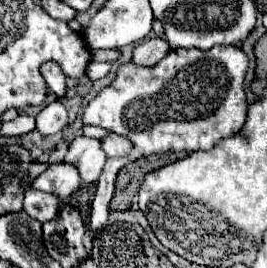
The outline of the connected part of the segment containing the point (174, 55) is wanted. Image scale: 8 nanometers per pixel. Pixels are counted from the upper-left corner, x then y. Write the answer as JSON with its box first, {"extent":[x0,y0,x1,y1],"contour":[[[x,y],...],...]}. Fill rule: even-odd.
{"extent":[82,46,248,234],"contour":[[[216,46],[206,52],[198,48],[178,48],[170,50],[150,68],[132,62],[120,66],[114,82],[88,104],[82,116],[84,124],[94,124],[132,140],[130,154],[106,160],[92,202],[92,234],[108,222],[108,202],[114,194],[114,180],[126,164],[140,156],[160,152],[210,150],[218,140],[234,136],[244,126],[248,102],[242,82],[246,68],[248,58],[236,46]]]}

